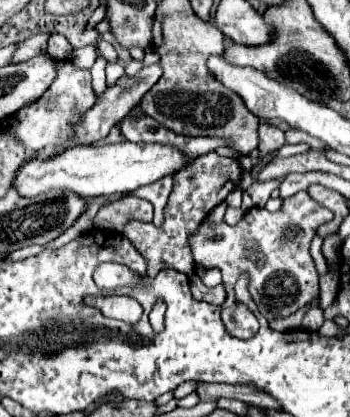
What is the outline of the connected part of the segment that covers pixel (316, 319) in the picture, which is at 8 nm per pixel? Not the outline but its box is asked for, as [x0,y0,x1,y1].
[302,305,322,331]

